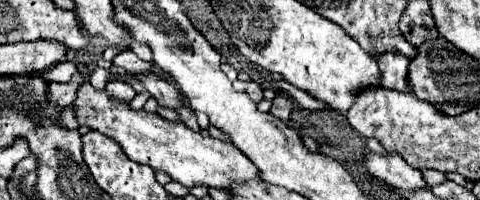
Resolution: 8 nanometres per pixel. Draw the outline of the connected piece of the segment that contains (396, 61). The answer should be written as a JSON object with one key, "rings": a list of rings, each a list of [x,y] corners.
{"rings":[[[386,52],[382,56],[376,56],[376,62],[380,68],[382,88],[410,92],[410,86],[406,84],[406,68],[410,60],[406,56],[402,56],[400,52]]]}

